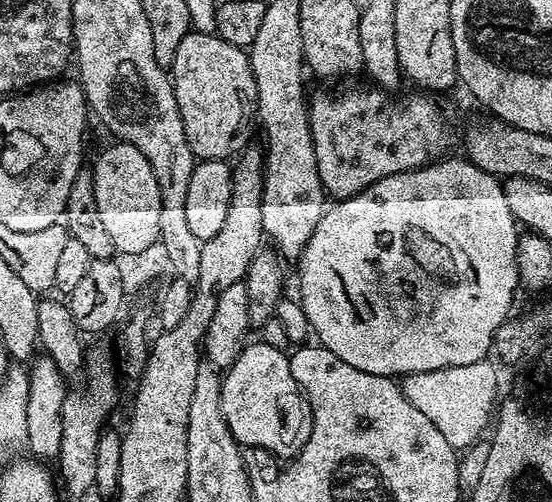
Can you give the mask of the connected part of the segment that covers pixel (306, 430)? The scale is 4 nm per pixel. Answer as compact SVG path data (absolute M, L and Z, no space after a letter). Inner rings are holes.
M252 340L240 351L232 366L227 367L220 383L222 392L222 412L226 416L226 424L241 447L257 446L260 450L269 450L283 460L291 460L300 453L300 449L310 440L312 431L312 410L308 407L308 399L290 372L288 354L278 348L270 348L270 344Z

